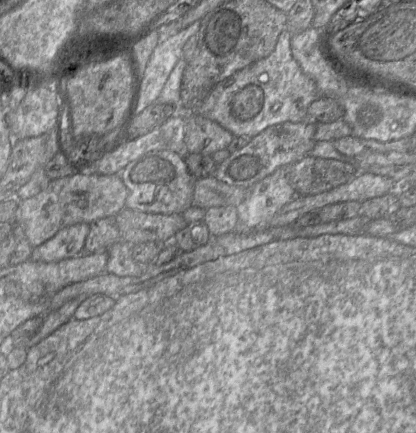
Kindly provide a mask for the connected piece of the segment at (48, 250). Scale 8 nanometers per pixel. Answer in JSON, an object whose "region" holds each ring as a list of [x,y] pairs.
{"region":[[[78,223],[60,230],[53,238],[35,247],[30,260],[57,262],[82,255],[90,224]]]}

